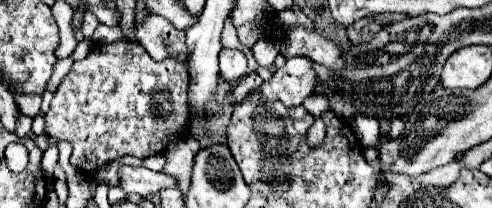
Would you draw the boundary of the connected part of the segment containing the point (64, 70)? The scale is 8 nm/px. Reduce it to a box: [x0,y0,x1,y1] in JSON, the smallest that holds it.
[47,58,73,92]

